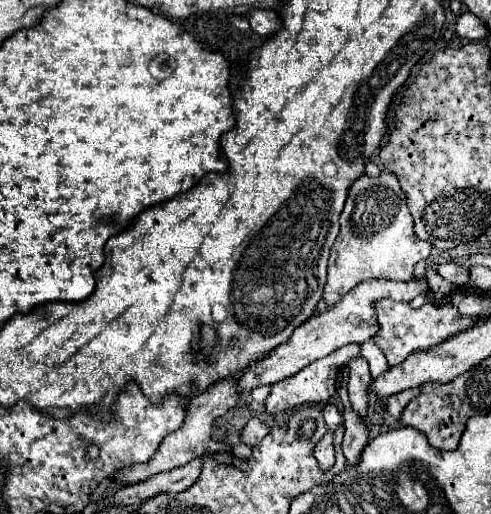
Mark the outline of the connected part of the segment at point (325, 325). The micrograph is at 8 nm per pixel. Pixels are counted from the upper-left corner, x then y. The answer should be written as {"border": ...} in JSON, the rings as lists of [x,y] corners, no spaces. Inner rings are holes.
{"border":[[[370,279],[370,281],[362,281],[360,285],[356,285],[356,289],[352,289],[350,293],[344,295],[344,299],[340,303],[336,303],[332,309],[326,309],[314,317],[310,317],[308,321],[304,321],[304,325],[300,325],[296,329],[296,333],[292,333],[292,337],[284,343],[278,345],[270,355],[264,357],[264,361],[252,363],[236,381],[238,389],[244,391],[252,391],[256,387],[262,385],[272,385],[278,383],[286,377],[296,375],[298,371],[302,371],[306,365],[310,365],[316,359],[326,357],[328,353],[336,351],[342,345],[348,343],[358,343],[362,345],[364,341],[372,339],[372,335],[378,331],[378,321],[376,321],[376,309],[374,303],[382,297],[390,297],[396,301],[412,301],[418,293],[428,291],[426,281],[408,281],[408,283],[398,283],[398,281],[386,281],[386,279]]]}

